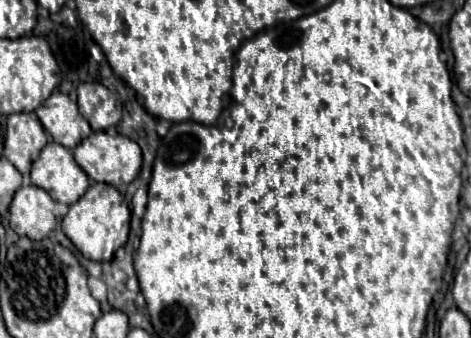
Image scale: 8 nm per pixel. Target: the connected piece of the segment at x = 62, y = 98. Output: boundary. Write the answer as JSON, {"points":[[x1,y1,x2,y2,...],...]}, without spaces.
{"points":[[54,92,38,110,36,110,44,130,54,138,54,142,76,148,78,142,82,142,92,128,84,120,84,116,78,112,76,102,62,92]]}

